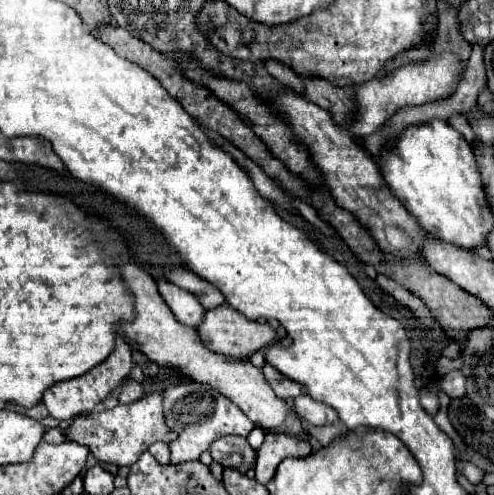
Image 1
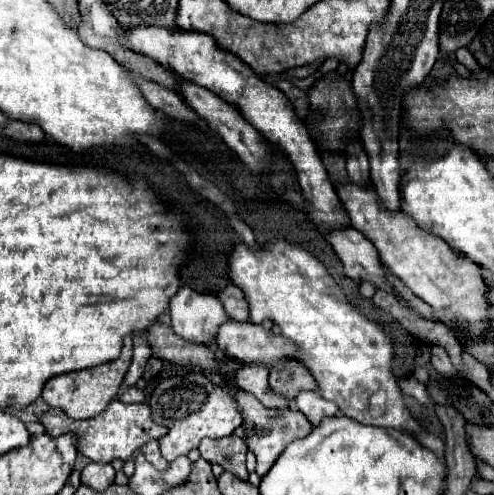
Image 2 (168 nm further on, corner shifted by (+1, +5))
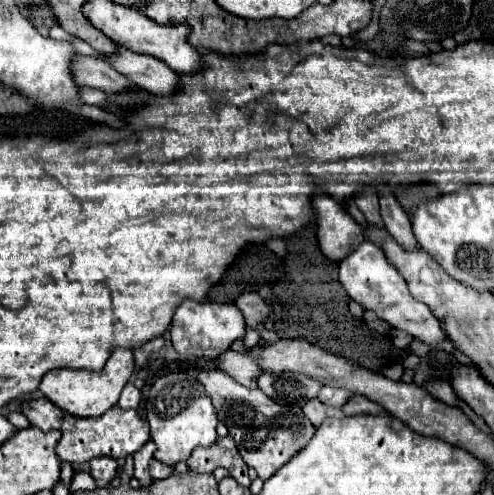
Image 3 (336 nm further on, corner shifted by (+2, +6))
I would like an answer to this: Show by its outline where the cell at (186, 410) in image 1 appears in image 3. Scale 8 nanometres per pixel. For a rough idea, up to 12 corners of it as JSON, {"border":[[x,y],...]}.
{"border":[[190,372],[146,400],[154,458],[168,466],[216,440],[218,416]]}

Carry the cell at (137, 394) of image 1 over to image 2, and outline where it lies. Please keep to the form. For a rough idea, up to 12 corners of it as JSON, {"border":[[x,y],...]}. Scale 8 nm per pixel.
{"border":[[129,387],[121,397],[123,403],[141,403],[145,399],[139,387]]}

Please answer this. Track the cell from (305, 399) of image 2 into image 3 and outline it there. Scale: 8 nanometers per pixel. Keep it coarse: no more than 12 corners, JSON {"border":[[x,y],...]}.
{"border":[[316,398],[304,404],[304,416],[318,428],[324,418],[344,418],[344,412]]}

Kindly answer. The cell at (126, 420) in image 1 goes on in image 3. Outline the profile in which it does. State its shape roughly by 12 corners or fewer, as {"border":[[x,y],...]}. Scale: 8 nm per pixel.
{"border":[[48,398],[24,400],[40,430],[60,430],[60,460],[126,458],[148,440],[136,410],[78,418]]}

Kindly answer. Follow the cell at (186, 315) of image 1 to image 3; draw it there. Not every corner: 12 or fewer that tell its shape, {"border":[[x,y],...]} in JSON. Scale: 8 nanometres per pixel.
{"border":[[184,300],[172,318],[178,354],[218,358],[246,322],[234,304]]}

